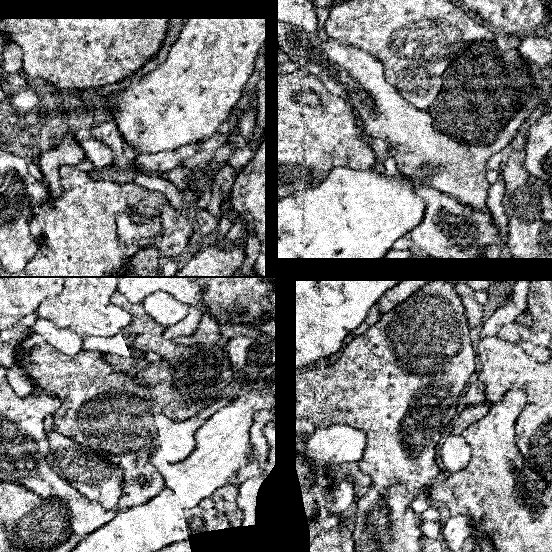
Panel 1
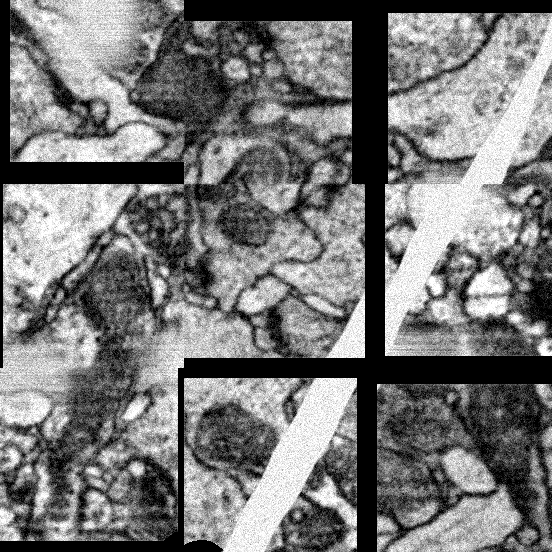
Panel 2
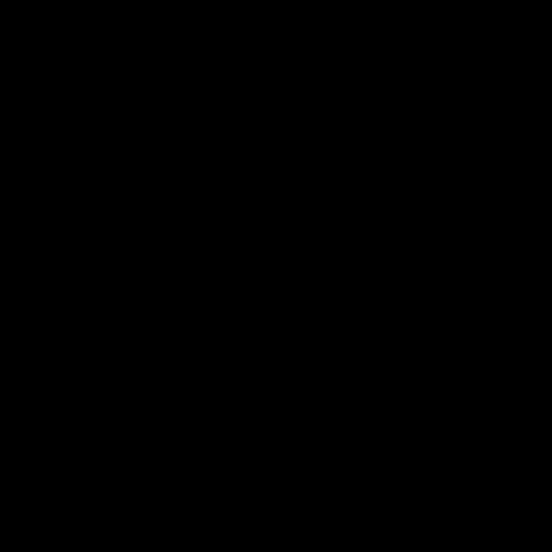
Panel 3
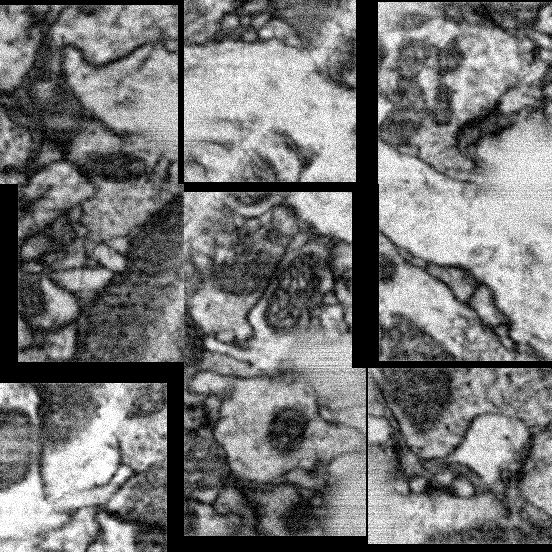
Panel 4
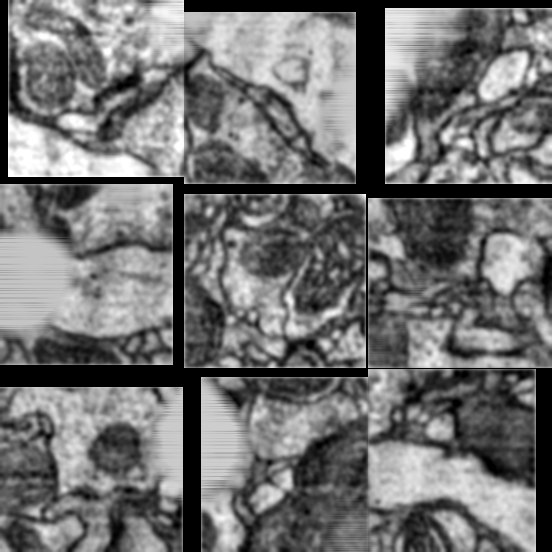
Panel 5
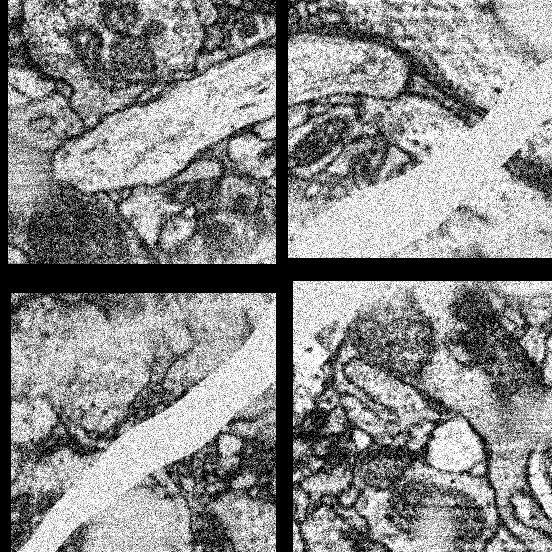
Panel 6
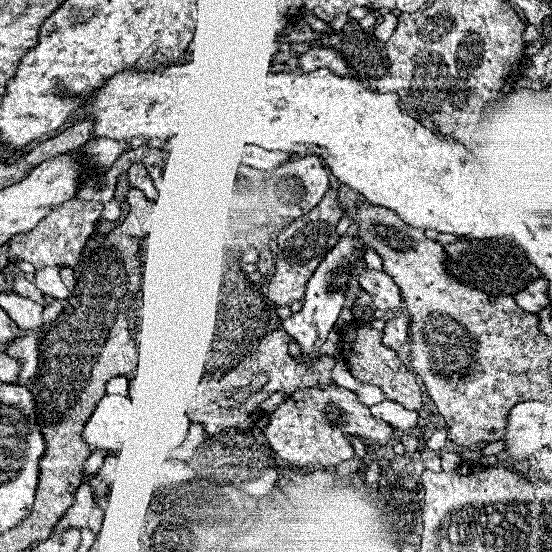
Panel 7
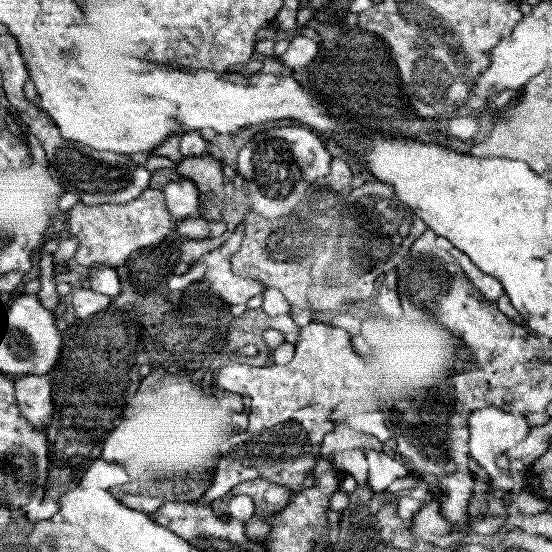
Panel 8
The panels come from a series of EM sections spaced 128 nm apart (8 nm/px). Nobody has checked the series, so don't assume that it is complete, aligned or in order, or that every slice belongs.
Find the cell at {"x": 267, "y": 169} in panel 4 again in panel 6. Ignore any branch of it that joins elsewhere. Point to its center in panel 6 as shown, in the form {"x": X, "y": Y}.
{"x": 258, "y": 159}

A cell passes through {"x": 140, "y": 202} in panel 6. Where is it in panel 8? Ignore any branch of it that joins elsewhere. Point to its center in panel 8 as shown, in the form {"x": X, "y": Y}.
{"x": 466, "y": 358}

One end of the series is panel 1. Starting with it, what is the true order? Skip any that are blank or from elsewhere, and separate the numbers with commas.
1, 2, 8, 5, 4, 7, 6

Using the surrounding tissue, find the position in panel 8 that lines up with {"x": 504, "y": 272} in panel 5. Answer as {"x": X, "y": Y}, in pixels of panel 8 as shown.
{"x": 489, "y": 447}

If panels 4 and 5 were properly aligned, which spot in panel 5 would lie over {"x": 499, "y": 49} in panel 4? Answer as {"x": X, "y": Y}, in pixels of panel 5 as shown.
{"x": 147, "y": 18}

